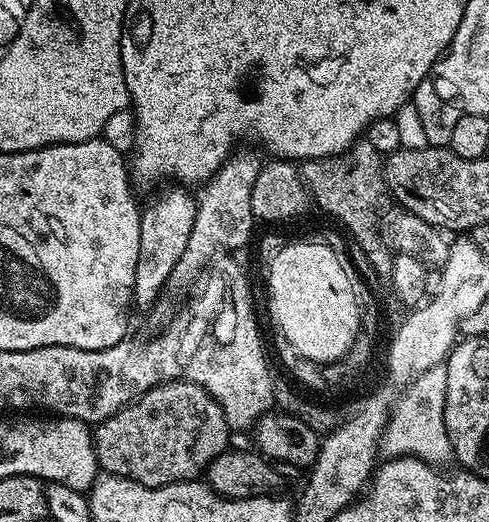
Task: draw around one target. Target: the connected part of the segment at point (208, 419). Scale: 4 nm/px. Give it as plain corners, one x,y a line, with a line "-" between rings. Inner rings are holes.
172,380
147,390
133,403
92,429
94,453
102,473
122,476
152,488
200,477
212,460
227,451
228,444
225,443
229,435
231,429
219,402
215,402
215,398
211,398
203,386
186,380

